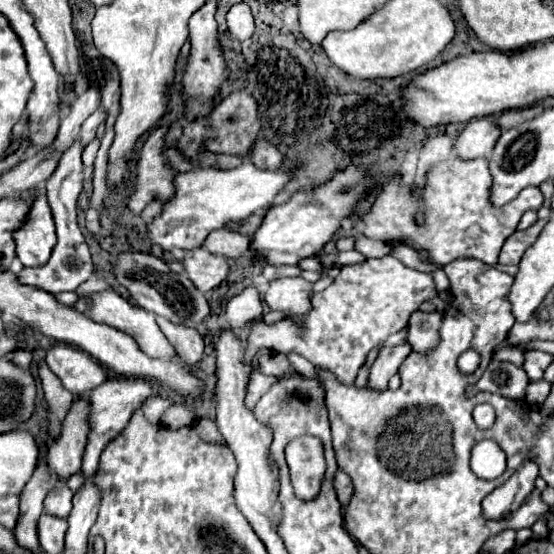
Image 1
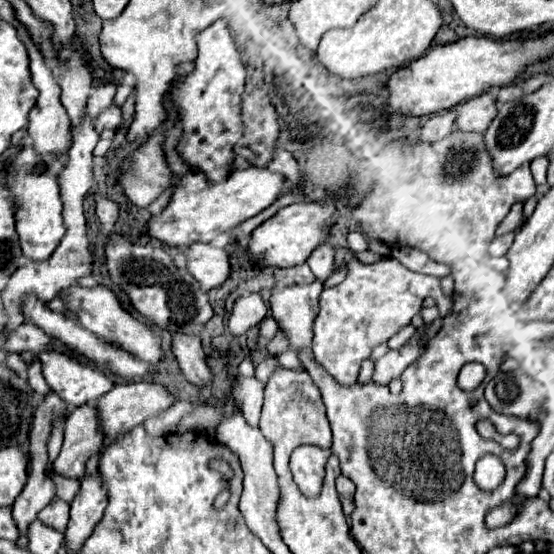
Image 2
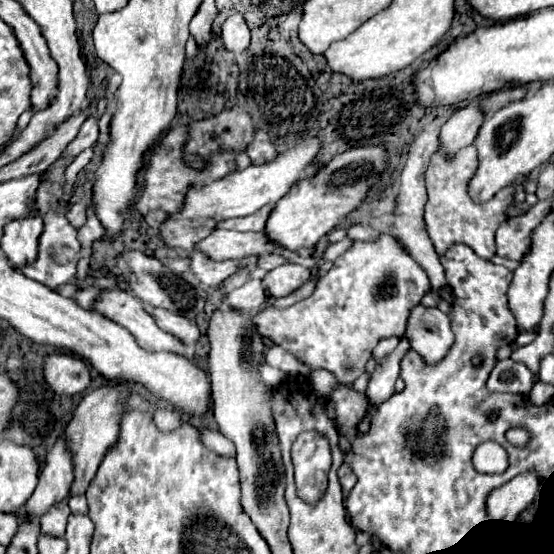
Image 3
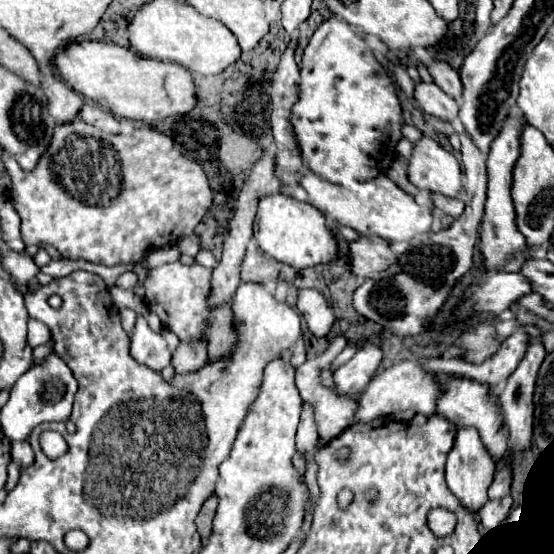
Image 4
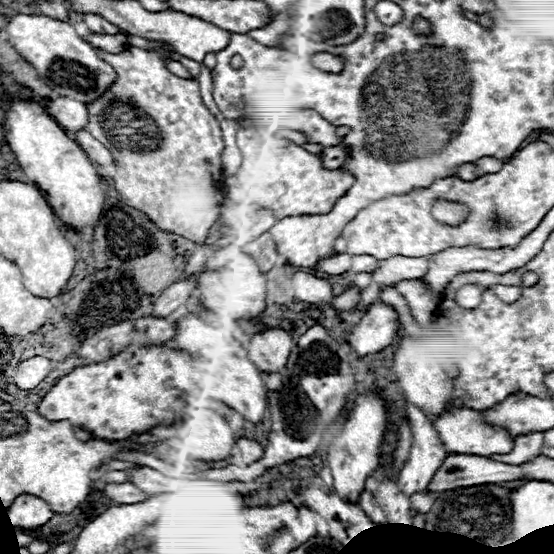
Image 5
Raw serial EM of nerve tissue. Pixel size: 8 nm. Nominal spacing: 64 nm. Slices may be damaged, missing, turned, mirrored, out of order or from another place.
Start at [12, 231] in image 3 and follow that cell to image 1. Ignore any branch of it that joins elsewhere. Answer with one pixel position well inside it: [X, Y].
[35, 242]

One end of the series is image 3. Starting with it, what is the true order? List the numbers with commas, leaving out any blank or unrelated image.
3, 1, 2, 5, 4

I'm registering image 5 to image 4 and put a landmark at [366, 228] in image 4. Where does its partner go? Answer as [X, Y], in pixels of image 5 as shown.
[247, 361]

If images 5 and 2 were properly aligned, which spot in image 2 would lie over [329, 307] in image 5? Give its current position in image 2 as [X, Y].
[225, 333]

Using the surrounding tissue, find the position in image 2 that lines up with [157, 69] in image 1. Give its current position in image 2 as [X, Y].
[167, 80]

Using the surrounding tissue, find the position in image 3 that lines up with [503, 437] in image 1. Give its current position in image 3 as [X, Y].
[508, 436]

